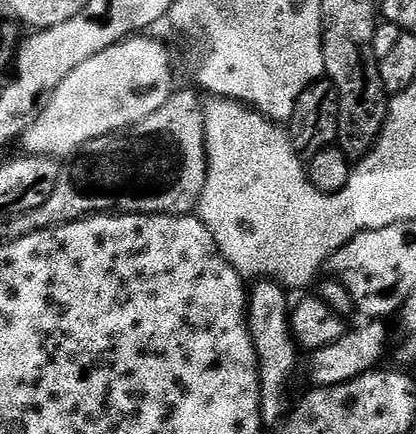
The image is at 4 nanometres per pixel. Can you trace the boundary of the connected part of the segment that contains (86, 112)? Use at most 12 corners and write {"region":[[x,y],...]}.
{"region":[[126,37],[61,79],[22,152],[70,159],[173,92],[161,42]]}

